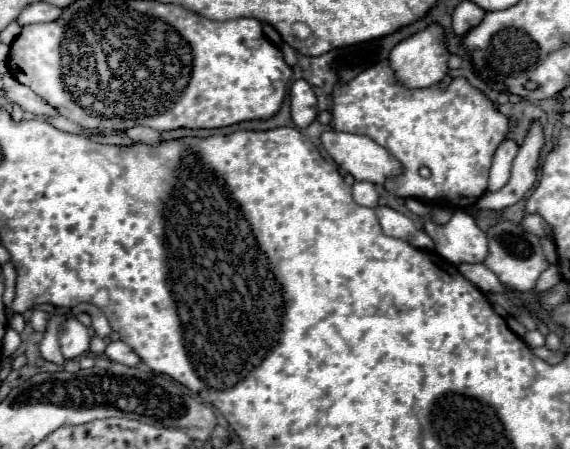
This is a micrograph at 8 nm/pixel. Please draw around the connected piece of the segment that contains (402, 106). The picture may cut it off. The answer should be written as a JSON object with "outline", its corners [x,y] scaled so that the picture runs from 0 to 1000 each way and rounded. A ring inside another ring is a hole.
{"outline":[[[677,131],[632,158],[611,185],[589,185],[582,203],[582,229],[582,283],[589,292],[646,301],[663,323],[670,323],[691,354],[702,359],[705,385],[698,394],[684,394],[674,408],[674,421],[684,434],[730,439],[744,443],[744,452],[775,457],[789,465],[825,465],[853,430],[856,381],[863,367],[867,336],[891,305],[891,261],[884,261],[842,198],[828,194],[821,176],[800,171],[782,198],[775,198],[772,189],[747,198],[716,198],[695,180],[691,158]],[[740,367],[758,381],[751,399],[737,394],[733,385]]]}

